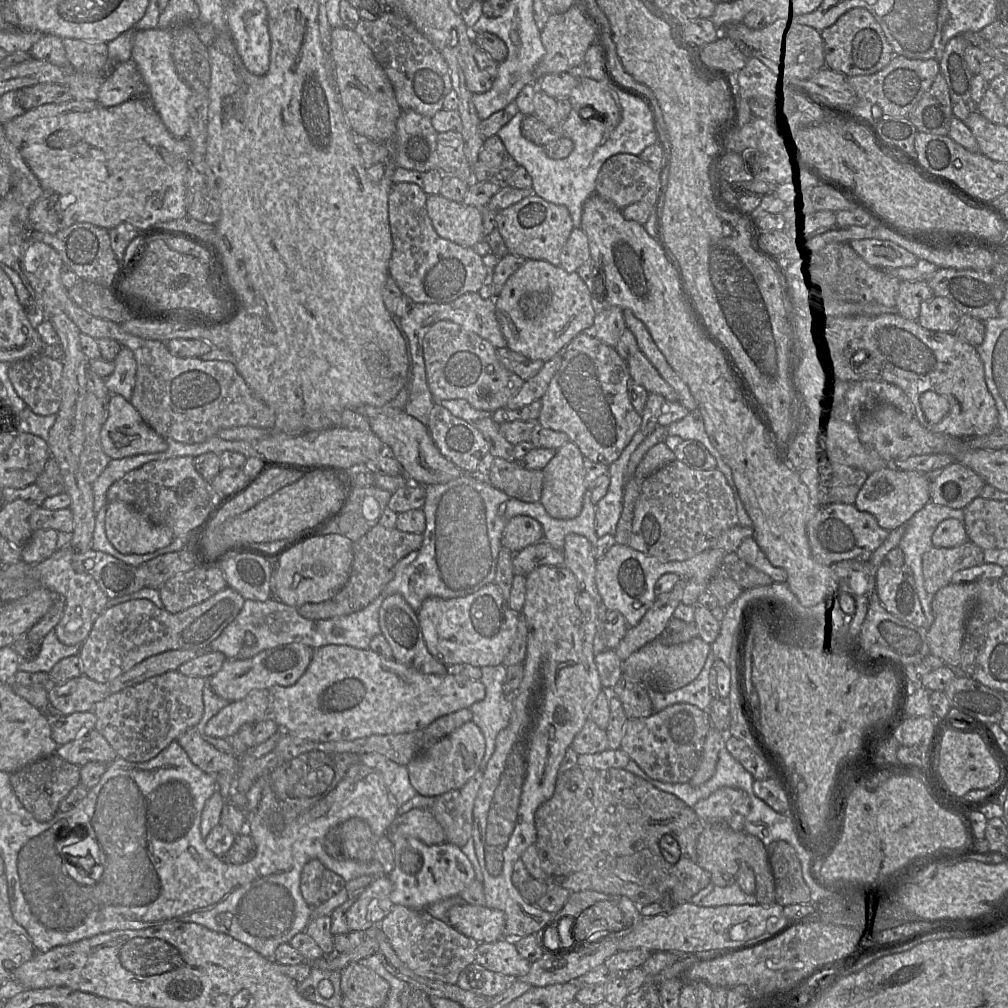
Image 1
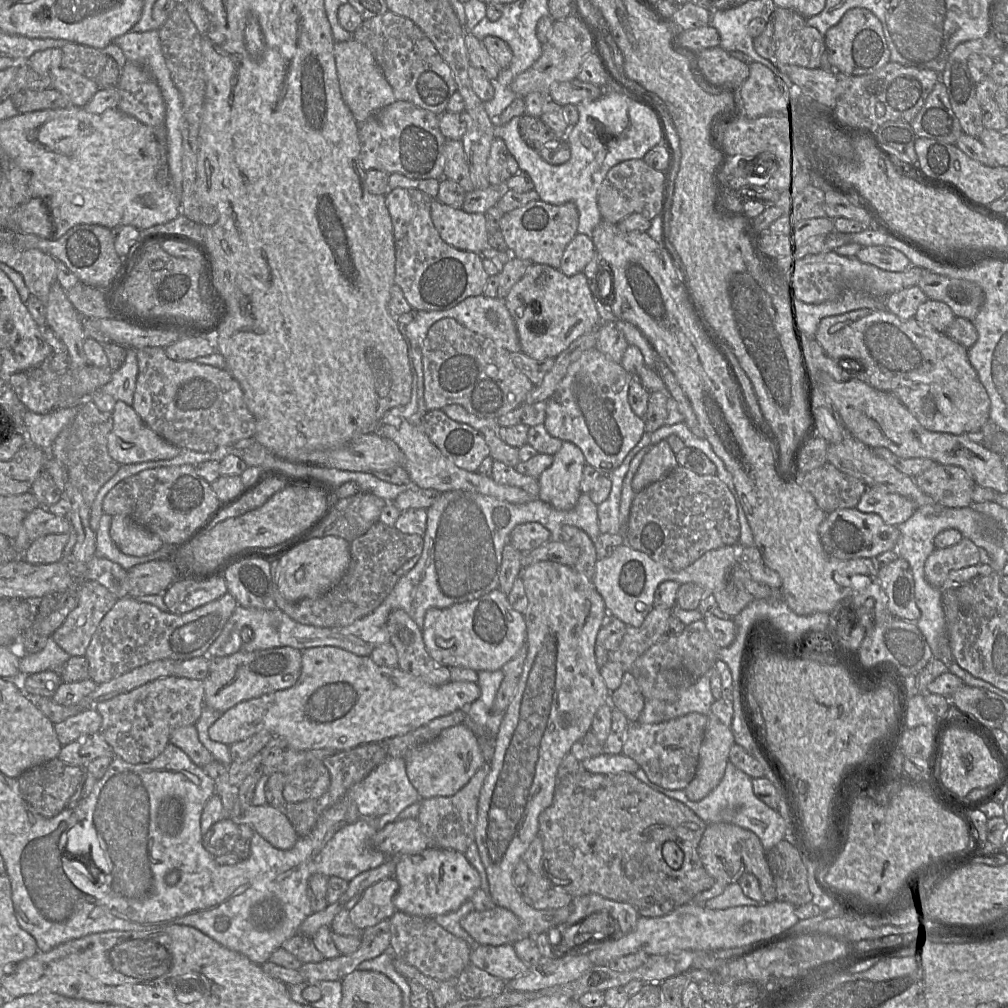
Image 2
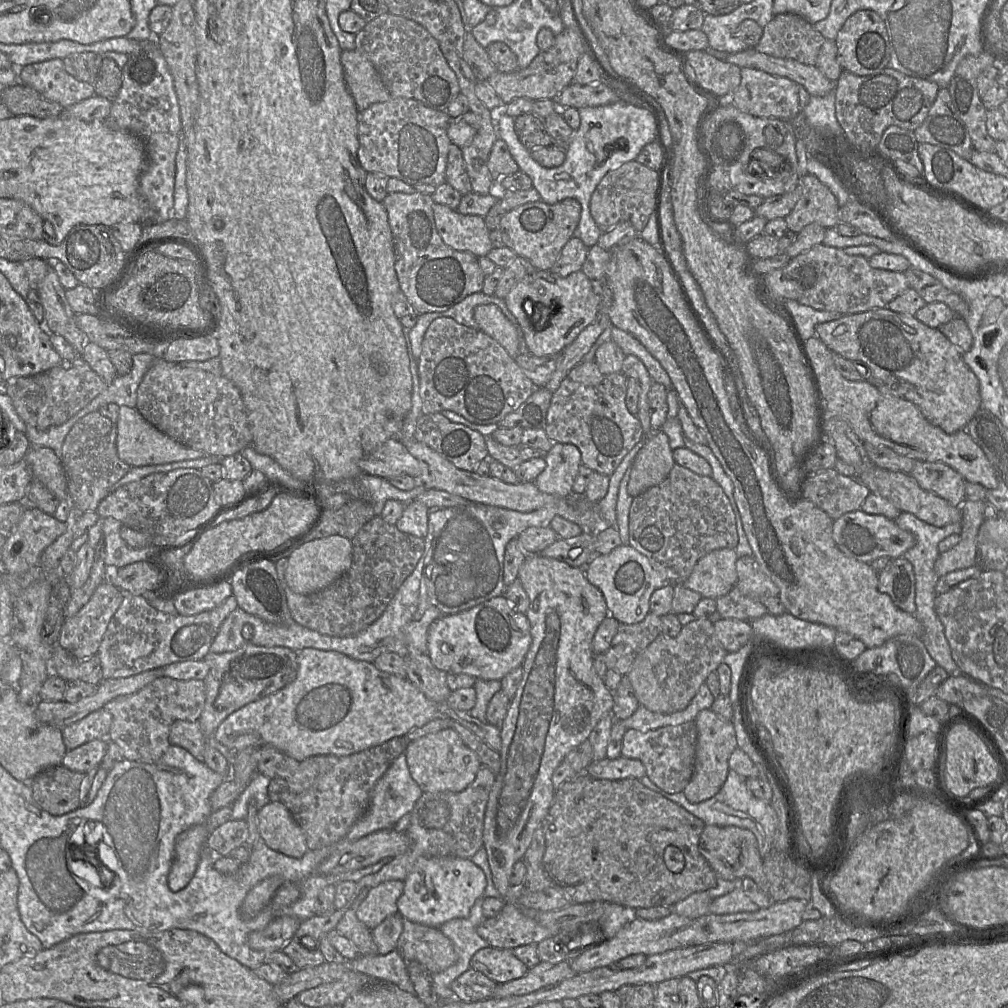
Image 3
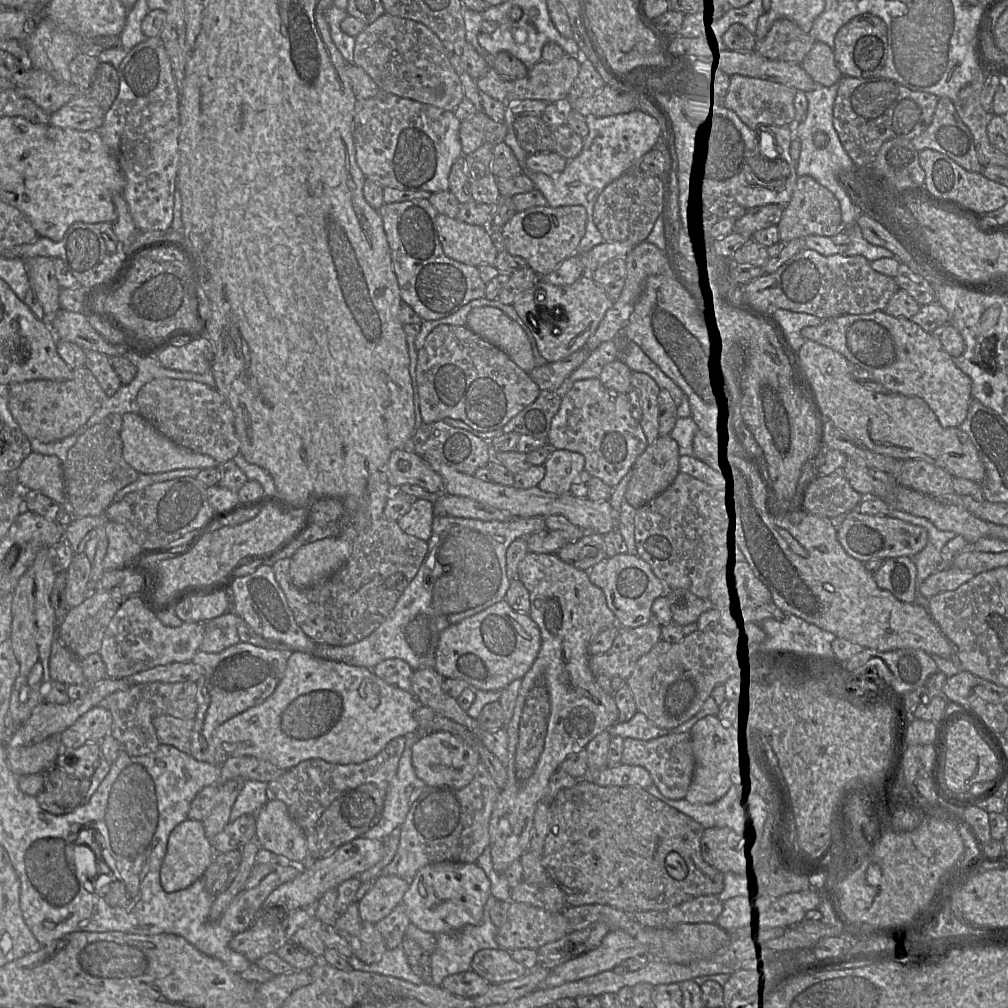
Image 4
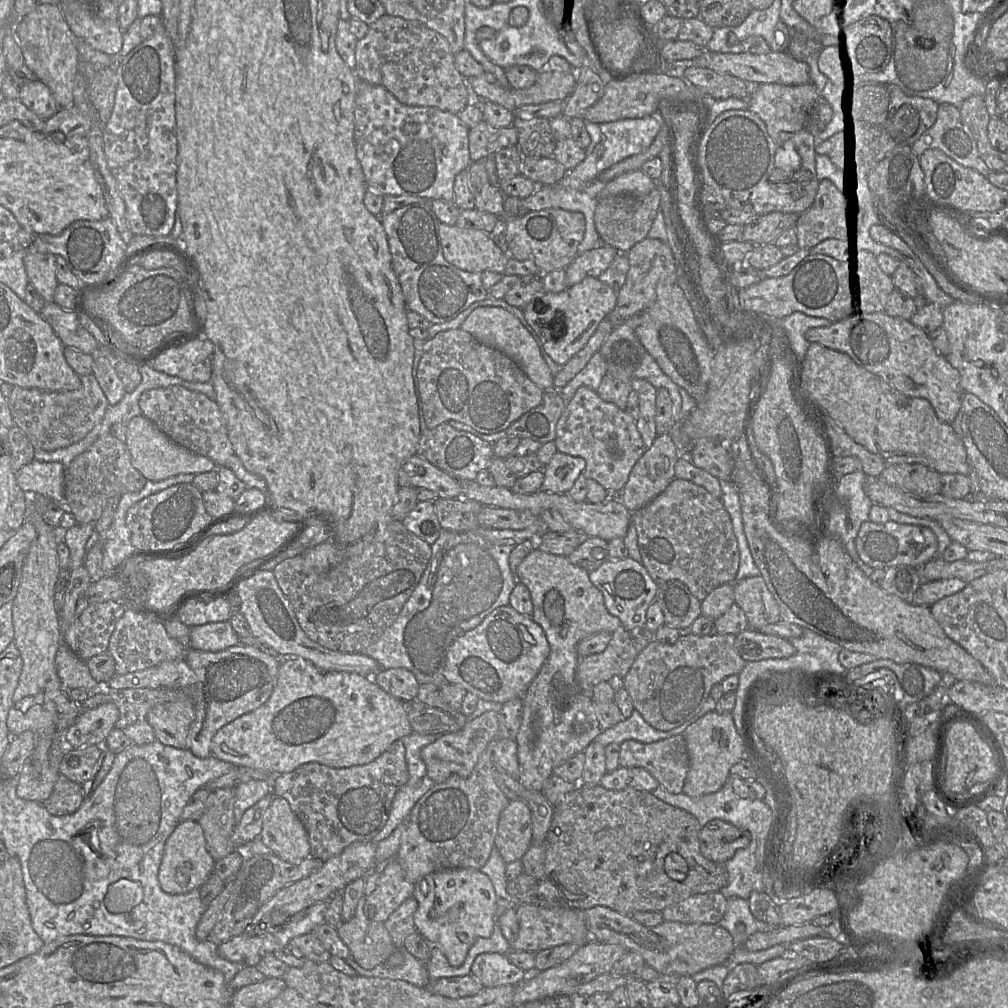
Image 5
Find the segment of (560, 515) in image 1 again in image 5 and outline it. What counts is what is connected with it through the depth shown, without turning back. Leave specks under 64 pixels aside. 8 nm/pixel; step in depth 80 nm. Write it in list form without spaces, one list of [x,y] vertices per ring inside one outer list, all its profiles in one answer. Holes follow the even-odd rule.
[[[556,452],[544,467],[541,490],[555,494],[567,494],[585,467],[586,461],[582,457]]]

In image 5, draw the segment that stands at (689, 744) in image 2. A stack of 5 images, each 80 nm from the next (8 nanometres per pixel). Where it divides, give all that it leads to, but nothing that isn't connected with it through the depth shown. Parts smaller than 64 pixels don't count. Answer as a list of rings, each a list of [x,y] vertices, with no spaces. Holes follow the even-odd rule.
[[[683,735],[653,743],[626,740],[621,744],[621,767],[646,769],[668,792],[683,793],[689,771],[689,753]]]

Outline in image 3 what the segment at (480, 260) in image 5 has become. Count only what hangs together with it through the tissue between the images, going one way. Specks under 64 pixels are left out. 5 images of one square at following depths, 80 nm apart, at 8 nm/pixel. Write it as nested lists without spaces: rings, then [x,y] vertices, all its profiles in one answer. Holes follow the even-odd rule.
[[[433,204],[434,219],[443,241],[451,248],[485,257],[494,248],[485,219],[478,215],[461,214],[444,204]]]

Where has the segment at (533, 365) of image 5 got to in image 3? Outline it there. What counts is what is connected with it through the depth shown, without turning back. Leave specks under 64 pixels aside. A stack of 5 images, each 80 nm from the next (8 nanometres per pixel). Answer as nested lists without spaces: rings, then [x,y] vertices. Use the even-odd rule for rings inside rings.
[[[497,305],[477,306],[474,310],[474,319],[478,329],[495,339],[513,359],[520,354],[519,324],[517,329]]]

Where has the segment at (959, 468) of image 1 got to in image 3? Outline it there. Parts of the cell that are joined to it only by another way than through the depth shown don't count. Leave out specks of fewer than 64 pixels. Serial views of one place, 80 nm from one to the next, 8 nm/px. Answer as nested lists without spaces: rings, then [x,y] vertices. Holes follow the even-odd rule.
[[[917,461],[909,473],[918,485],[951,505],[960,507],[966,501],[966,480],[956,470],[940,462]]]

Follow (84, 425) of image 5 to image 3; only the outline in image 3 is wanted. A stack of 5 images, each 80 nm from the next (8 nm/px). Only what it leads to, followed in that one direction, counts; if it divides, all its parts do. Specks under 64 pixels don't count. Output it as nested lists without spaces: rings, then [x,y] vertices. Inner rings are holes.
[[[78,356],[73,362],[63,361],[62,365],[34,377],[36,383],[45,390],[43,397],[18,396],[15,379],[7,381],[7,395],[12,399],[13,406],[23,422],[41,431],[65,423],[108,387],[82,356]]]

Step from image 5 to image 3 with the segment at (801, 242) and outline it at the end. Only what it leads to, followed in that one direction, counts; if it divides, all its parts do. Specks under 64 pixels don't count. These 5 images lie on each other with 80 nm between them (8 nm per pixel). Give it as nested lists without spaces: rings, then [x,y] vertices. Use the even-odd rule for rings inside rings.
[[[810,173],[802,177],[799,184],[802,195],[792,212],[784,218],[788,230],[798,233],[811,223],[836,228],[840,223],[840,206],[831,190]]]

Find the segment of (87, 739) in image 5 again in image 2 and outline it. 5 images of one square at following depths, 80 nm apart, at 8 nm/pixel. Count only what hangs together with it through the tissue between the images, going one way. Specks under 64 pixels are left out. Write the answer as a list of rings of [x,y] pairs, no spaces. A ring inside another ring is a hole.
[[[93,708],[54,724],[54,729],[60,744],[65,746],[82,737],[98,733],[101,724],[102,716]]]

